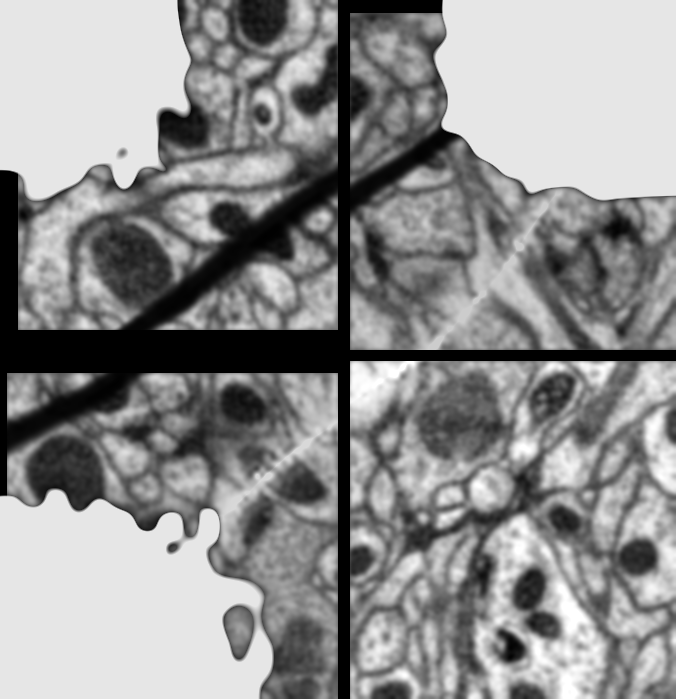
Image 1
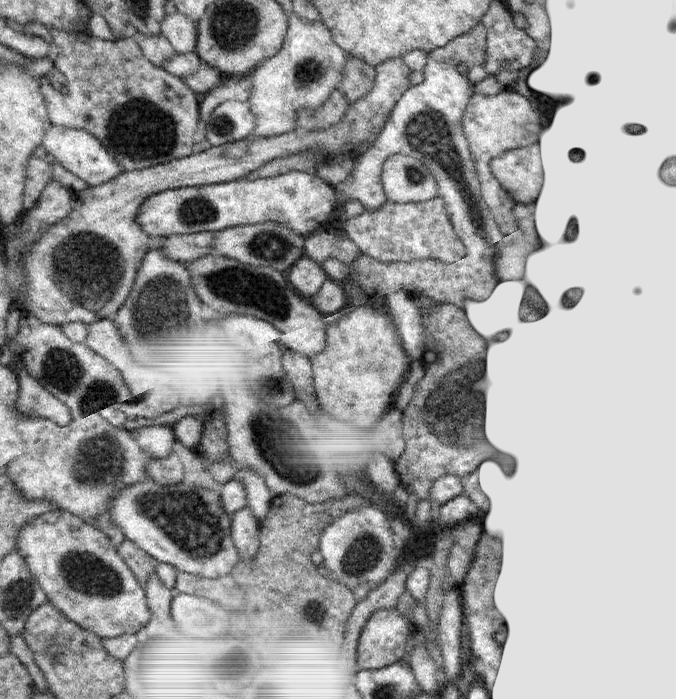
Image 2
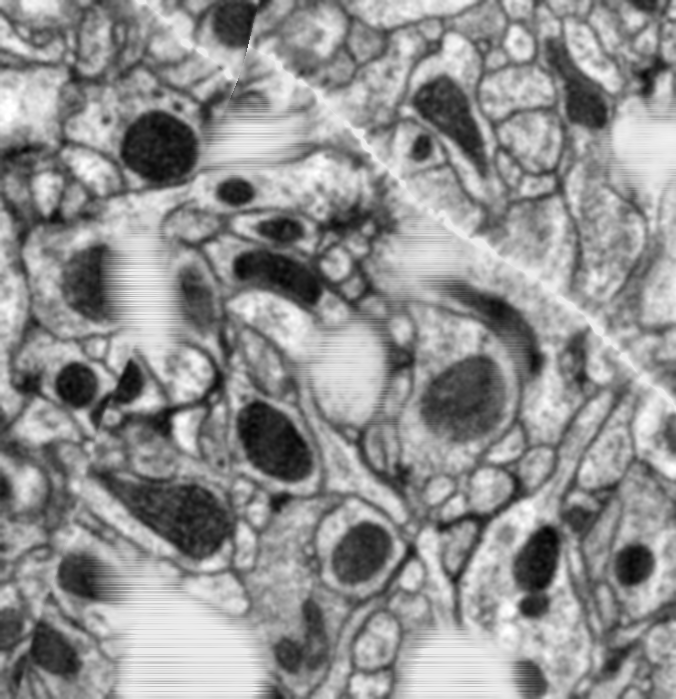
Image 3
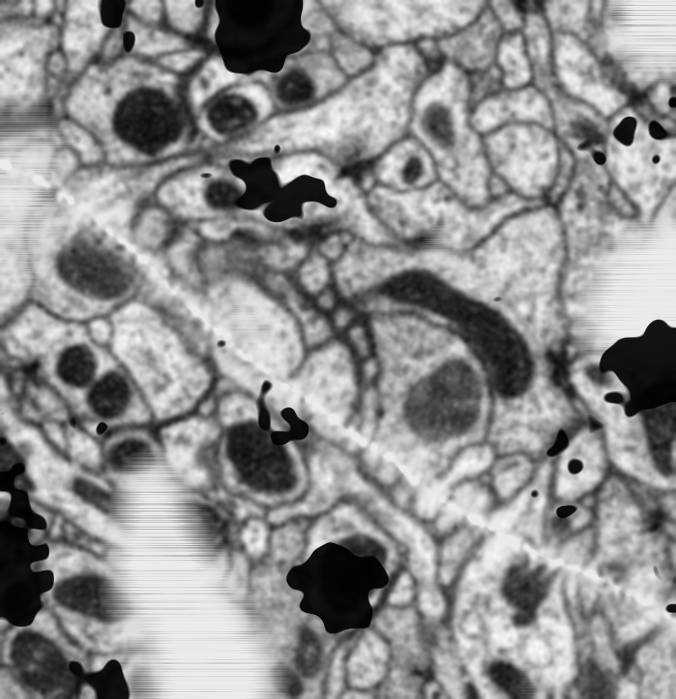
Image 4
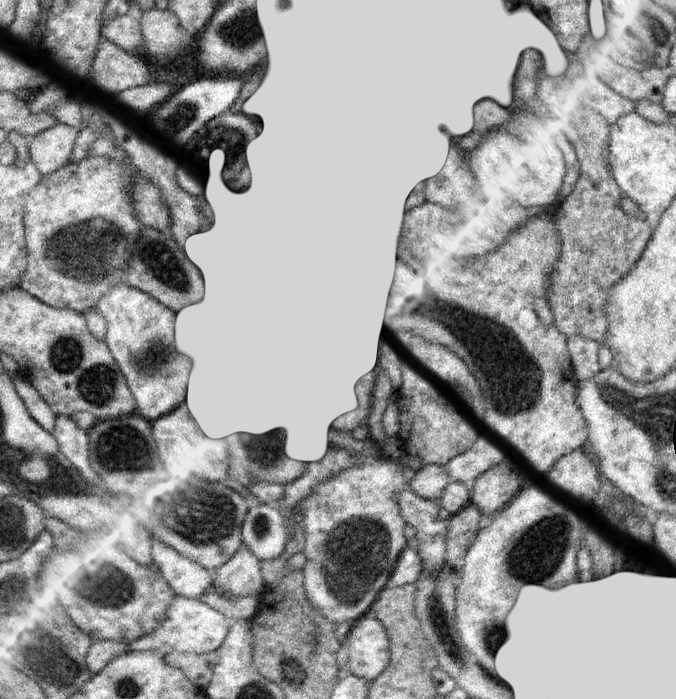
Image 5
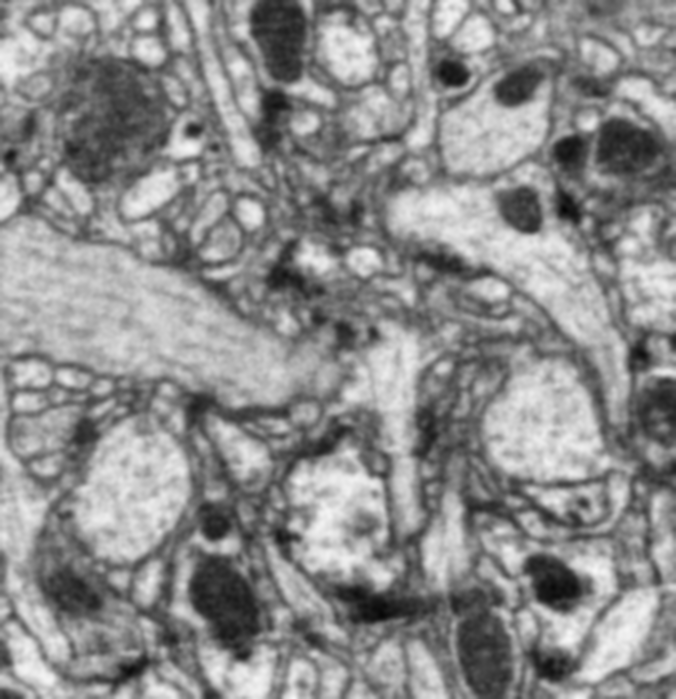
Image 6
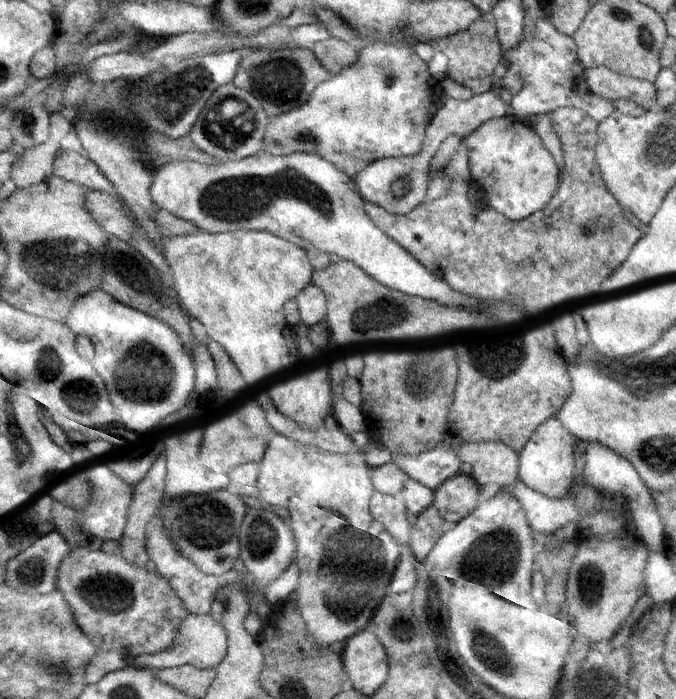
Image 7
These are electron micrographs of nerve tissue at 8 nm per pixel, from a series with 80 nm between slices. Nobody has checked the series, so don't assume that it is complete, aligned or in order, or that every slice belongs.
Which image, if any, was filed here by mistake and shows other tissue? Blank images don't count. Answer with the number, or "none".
6

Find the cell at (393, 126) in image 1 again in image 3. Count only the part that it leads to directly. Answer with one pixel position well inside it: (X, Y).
(363, 44)

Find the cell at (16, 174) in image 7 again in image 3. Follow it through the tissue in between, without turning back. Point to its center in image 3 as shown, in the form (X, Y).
(48, 188)

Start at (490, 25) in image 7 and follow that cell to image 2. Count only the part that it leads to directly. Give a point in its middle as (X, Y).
(469, 51)

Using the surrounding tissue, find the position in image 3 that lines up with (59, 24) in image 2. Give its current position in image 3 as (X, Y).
(78, 39)

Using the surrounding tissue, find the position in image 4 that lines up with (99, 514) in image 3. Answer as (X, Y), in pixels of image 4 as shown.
(92, 529)

